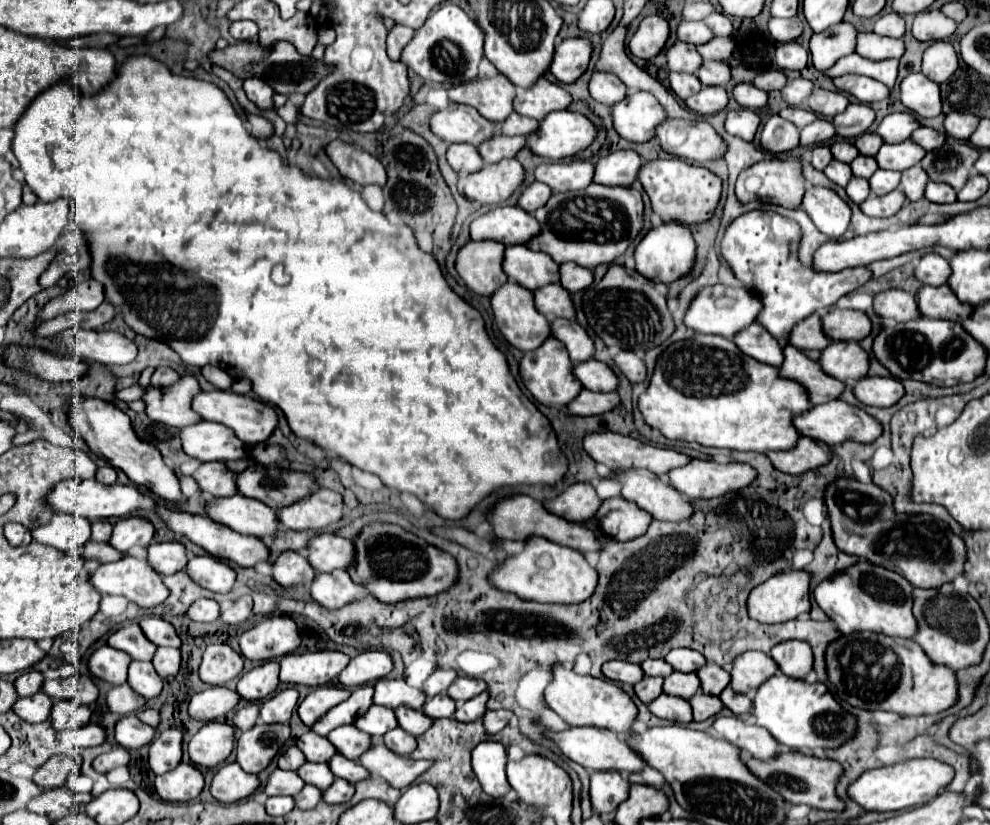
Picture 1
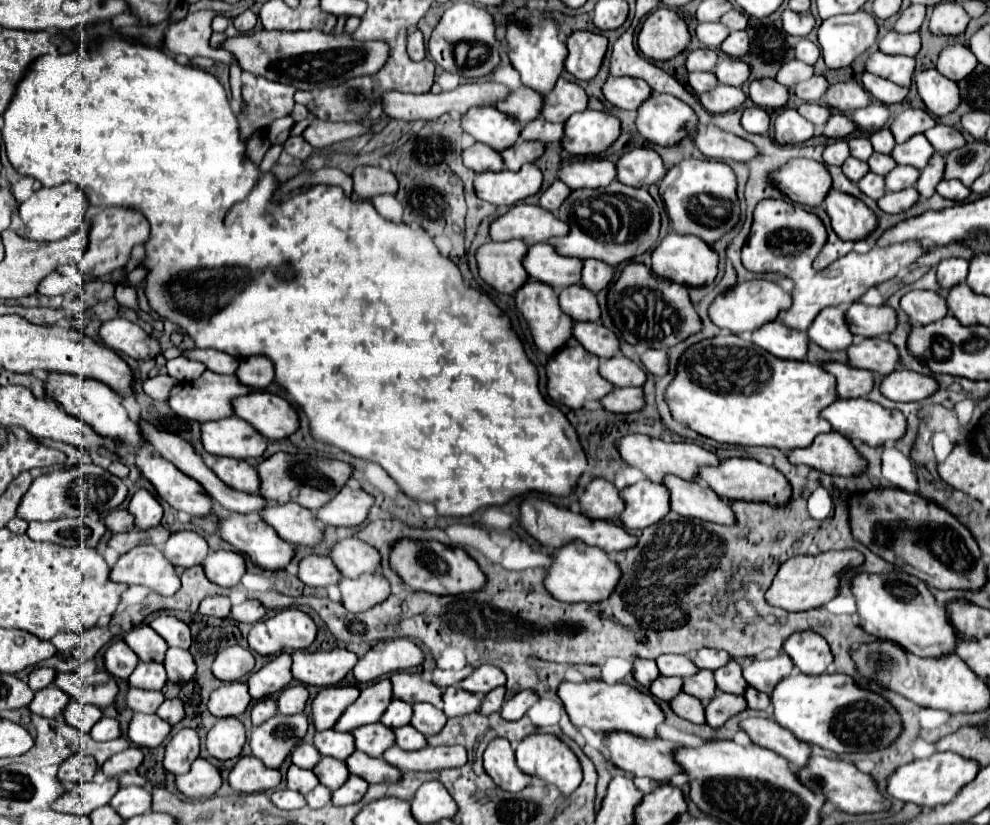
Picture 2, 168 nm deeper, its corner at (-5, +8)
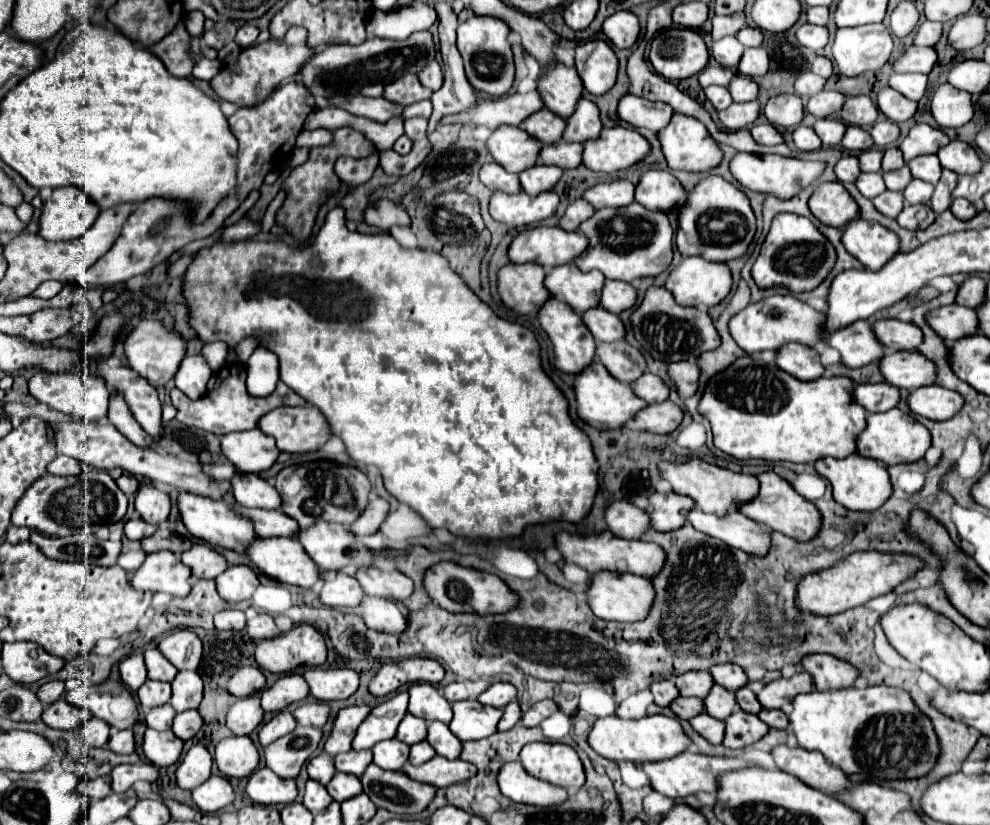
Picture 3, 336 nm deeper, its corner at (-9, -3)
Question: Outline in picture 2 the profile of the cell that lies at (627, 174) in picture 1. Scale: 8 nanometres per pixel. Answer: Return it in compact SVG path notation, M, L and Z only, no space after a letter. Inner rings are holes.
M632 148L616 162L616 178L626 186L650 186L666 174L664 162L652 148Z

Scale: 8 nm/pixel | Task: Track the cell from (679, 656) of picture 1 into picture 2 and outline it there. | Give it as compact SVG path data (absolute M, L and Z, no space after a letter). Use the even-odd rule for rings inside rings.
M708 648L698 650L696 656L692 658L692 662L694 662L698 668L706 668L706 670L718 670L718 668L722 668L728 660L730 660L728 652L724 652L724 650L708 650Z

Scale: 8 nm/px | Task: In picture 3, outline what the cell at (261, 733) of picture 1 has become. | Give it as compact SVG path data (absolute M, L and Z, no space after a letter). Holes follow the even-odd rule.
M296 727L292 733L280 737L264 749L266 765L284 779L296 779L302 765L314 755L322 739L322 729Z

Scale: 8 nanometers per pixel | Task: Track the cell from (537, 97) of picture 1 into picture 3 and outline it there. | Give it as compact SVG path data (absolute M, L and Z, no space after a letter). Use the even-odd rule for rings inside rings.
M588 99L578 101L574 115L568 117L566 123L568 123L568 127L564 131L564 141L568 141L568 143L572 143L572 141L586 143L588 139L596 139L602 131L598 107Z

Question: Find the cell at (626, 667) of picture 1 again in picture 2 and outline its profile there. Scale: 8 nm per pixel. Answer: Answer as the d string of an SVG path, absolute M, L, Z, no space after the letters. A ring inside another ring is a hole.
M634 660L632 664L632 674L638 680L638 684L642 686L650 686L652 680L660 674L658 666L654 660Z

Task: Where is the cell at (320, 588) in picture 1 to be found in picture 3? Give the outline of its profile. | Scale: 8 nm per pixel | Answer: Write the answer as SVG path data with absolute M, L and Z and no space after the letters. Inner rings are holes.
M364 597L360 607L366 625L376 631L400 635L408 625L408 609L402 601Z

